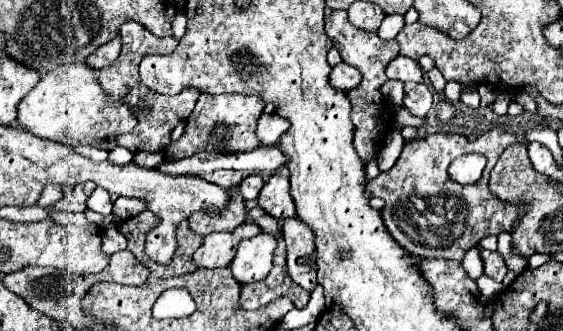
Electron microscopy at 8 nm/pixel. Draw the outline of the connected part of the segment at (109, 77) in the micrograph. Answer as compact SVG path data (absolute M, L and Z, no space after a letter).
M126 21L120 27L118 37L122 39L122 53L120 53L118 61L114 61L114 65L102 69L96 75L102 91L112 101L124 101L138 119L138 127L132 133L118 137L118 145L126 147L132 153L138 153L138 151L160 153L160 149L166 149L166 145L170 143L170 131L174 129L174 125L180 119L188 119L188 115L192 113L200 93L198 93L198 89L184 89L178 95L168 97L168 95L160 95L160 93L146 89L146 85L142 85L142 81L138 79L138 63L142 61L142 57L144 55L168 55L168 53L172 53L178 45L178 41L174 37L162 37L162 39L154 37L148 29L142 29L142 25L138 25L136 21Z

